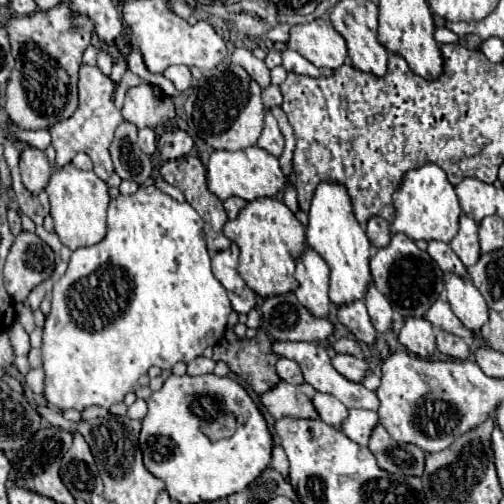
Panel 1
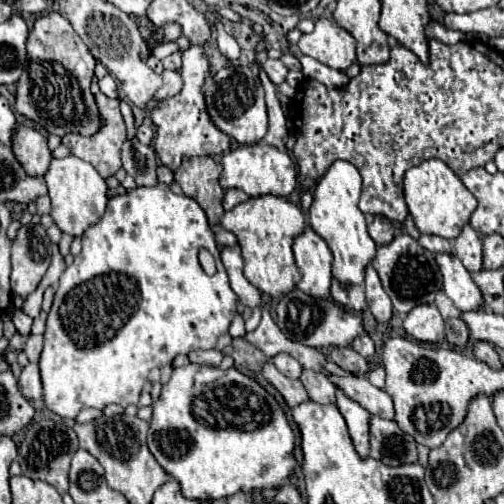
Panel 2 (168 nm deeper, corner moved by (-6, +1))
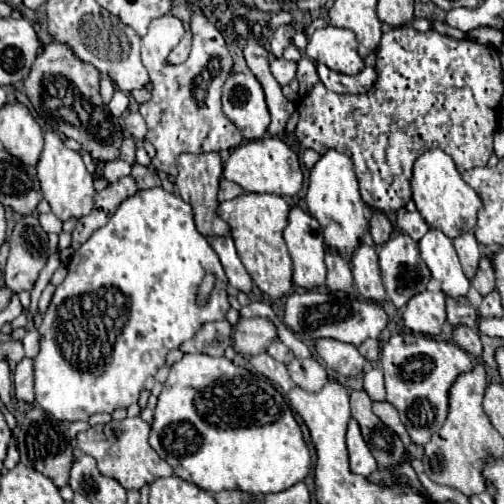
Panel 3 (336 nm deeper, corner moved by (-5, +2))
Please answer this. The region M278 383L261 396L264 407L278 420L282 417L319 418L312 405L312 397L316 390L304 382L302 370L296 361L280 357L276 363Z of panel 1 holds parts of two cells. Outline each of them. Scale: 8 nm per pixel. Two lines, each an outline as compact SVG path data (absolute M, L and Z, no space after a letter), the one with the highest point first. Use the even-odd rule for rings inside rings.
M280 357L276 363L276 373L279 379L287 381L287 383L299 384L304 382L302 370L296 361Z
M279 379L270 391L263 393L261 403L276 420L288 416L314 419L319 418L312 405L315 393L314 387L306 382L293 384Z

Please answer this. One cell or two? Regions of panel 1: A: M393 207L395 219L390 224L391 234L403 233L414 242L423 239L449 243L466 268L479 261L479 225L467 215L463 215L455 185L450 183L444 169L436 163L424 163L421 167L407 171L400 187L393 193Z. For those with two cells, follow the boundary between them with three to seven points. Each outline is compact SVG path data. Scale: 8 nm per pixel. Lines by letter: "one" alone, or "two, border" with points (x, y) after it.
A: two, border (462, 214), (458, 218), (457, 231), (449, 242)

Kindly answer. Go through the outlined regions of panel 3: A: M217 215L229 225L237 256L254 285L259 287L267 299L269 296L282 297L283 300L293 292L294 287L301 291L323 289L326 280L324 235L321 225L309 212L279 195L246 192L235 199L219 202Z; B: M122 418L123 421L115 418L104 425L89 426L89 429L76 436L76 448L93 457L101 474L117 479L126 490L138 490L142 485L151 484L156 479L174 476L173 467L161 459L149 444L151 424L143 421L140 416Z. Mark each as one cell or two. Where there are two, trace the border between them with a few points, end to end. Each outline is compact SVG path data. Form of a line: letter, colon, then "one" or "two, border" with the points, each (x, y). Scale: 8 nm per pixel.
A: two, border (291, 203), (282, 239), (292, 263), (291, 281), (294, 286)
B: one

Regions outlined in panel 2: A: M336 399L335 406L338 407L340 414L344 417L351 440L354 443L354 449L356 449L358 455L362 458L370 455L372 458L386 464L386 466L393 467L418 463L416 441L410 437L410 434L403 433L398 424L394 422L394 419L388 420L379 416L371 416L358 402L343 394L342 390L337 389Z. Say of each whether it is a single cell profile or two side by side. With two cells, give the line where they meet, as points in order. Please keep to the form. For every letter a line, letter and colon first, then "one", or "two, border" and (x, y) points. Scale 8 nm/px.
A: two, border (371, 416), (368, 430), (369, 454)

